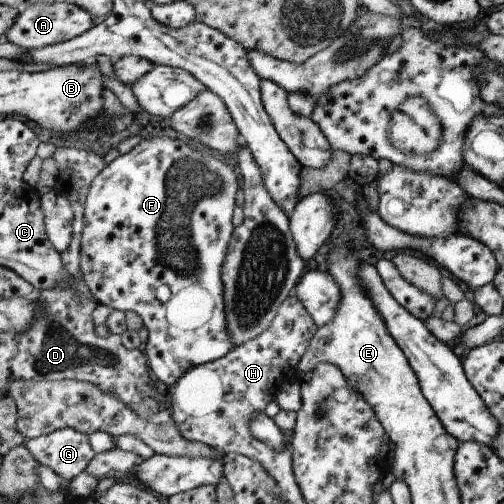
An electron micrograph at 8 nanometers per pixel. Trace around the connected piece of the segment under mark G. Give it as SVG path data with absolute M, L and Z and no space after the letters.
M61 428L52 434L30 439L25 444L38 463L71 482L95 458L89 438L89 434L75 428Z

